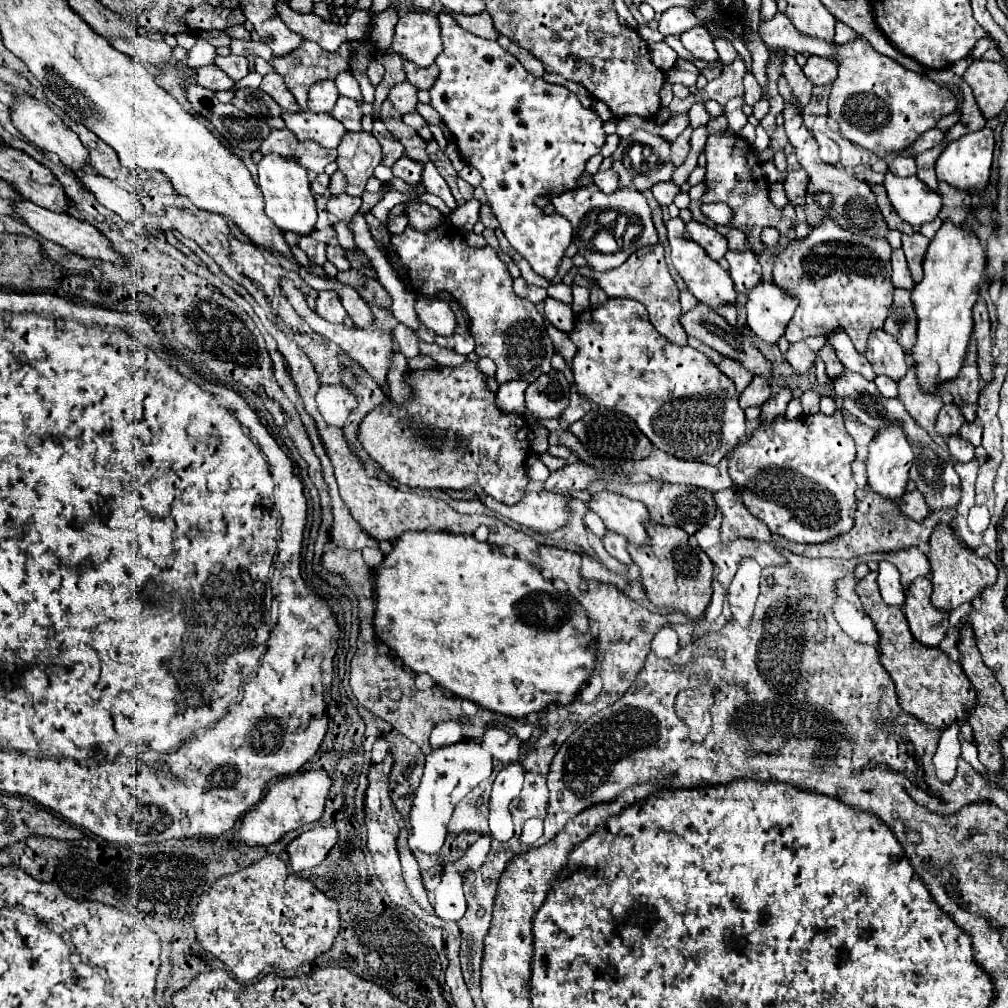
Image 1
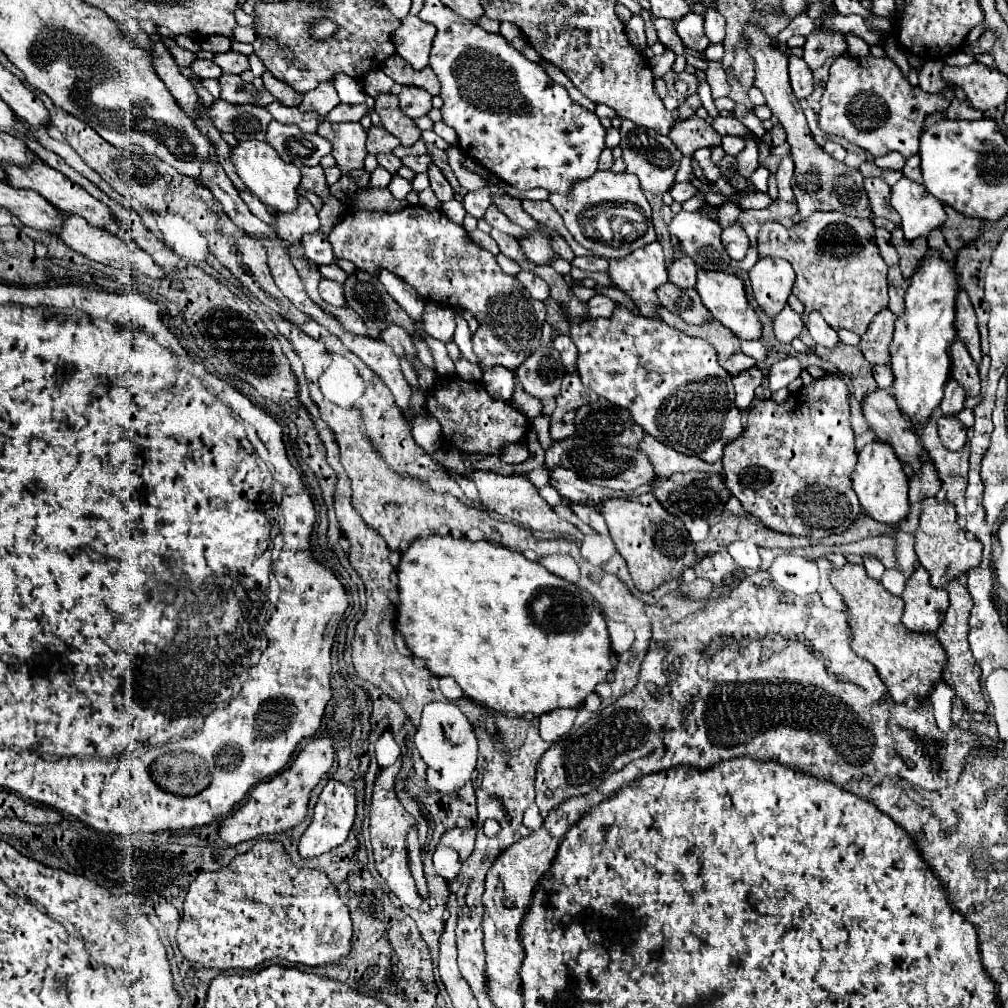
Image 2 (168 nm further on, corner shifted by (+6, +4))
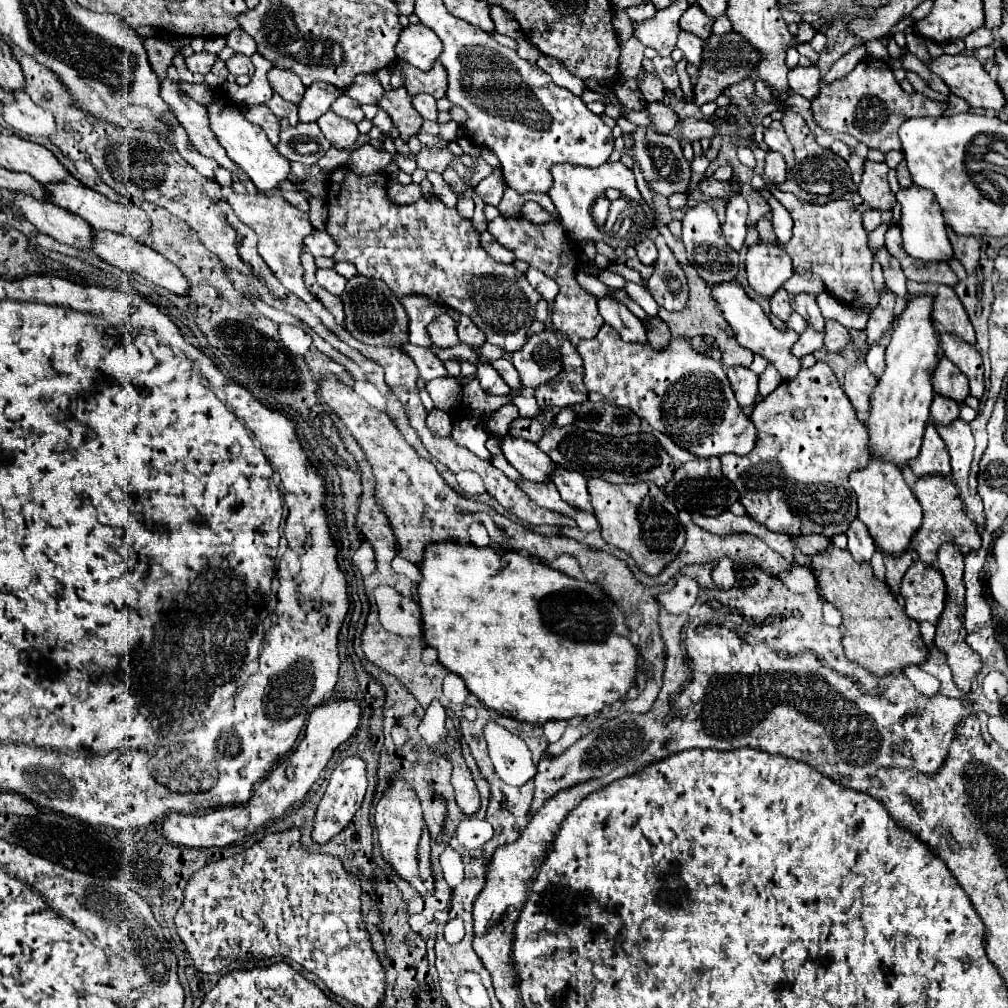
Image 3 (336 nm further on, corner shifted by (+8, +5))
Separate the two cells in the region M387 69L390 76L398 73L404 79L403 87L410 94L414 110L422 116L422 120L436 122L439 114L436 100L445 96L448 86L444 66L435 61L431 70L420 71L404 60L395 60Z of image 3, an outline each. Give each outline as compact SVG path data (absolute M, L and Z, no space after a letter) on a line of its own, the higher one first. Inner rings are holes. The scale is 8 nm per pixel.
M395 60L387 69L390 76L398 73L404 79L403 87L410 96L425 93L433 95L436 100L445 96L448 86L447 73L439 61L435 61L428 71L420 71L404 60Z
M420 93L418 95L411 96L411 103L414 106L414 110L417 114L422 116L422 120L429 120L436 122L439 114L439 110L436 108L436 99L433 95Z

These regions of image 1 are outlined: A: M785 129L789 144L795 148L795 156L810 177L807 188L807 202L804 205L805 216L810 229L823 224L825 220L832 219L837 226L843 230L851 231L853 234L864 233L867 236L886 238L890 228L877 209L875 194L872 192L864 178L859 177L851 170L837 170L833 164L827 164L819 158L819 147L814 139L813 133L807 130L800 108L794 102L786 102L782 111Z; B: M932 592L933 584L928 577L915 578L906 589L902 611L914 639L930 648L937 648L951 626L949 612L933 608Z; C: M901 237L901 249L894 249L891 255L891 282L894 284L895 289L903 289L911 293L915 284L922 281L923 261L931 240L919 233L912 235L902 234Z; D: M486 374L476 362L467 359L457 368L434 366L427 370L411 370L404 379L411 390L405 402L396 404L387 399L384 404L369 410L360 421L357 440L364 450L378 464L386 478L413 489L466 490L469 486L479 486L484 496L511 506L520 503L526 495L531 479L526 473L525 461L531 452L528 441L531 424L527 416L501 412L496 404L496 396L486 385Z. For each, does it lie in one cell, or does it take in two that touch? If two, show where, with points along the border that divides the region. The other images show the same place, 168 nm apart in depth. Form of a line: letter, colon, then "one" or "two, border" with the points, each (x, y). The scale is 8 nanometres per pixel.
A: one
B: one
C: two, border (901, 248), (911, 279), (915, 283)
D: one

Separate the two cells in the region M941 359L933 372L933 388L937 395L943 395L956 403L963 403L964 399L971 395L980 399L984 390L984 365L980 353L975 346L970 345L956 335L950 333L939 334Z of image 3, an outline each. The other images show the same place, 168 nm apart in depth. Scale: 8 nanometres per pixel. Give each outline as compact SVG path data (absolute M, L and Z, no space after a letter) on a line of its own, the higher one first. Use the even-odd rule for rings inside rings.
M939 334L942 356L950 360L960 369L969 381L969 391L972 397L980 399L984 390L984 365L980 353L975 346L970 345L956 335Z
M941 355L933 372L933 388L937 395L943 395L956 403L963 403L970 395L969 381L956 365Z

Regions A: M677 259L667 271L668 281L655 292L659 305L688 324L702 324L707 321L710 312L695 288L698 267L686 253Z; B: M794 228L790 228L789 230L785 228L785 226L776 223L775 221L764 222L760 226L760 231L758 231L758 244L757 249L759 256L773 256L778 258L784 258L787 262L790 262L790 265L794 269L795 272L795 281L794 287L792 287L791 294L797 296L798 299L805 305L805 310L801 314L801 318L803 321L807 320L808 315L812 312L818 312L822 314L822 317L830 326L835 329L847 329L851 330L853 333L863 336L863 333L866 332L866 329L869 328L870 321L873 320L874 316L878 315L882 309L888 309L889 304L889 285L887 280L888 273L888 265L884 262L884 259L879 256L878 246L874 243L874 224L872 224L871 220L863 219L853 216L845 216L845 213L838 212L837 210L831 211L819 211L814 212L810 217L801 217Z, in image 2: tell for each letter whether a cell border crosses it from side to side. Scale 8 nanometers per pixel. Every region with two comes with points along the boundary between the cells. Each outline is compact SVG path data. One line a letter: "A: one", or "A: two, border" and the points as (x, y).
A: two, border (668, 281), (674, 282), (681, 288), (694, 288)
B: one

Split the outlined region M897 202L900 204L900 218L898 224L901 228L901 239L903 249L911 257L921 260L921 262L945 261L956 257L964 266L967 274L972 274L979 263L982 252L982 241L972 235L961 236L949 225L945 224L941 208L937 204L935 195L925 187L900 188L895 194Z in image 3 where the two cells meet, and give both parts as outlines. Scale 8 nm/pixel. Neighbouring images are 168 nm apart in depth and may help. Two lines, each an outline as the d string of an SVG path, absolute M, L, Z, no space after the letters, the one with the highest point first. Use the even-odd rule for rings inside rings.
M912 184L911 187L900 188L895 197L902 211L898 224L901 228L904 251L921 262L947 262L952 258L953 249L947 234L945 219L935 195L930 190L925 190L925 187Z
M945 224L947 234L953 249L953 257L964 266L967 274L972 274L979 263L982 252L982 241L972 235L961 236L949 225Z

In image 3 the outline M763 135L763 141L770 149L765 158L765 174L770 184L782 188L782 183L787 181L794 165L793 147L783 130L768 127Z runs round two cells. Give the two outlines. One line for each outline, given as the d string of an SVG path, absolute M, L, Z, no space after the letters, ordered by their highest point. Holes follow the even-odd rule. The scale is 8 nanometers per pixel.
M768 127L763 135L763 141L768 145L768 149L779 152L783 155L787 164L787 170L791 171L794 165L795 156L793 153L793 147L790 144L790 140L788 140L785 131L777 131L772 127Z
M767 151L764 164L764 171L769 183L782 188L782 183L789 178L789 171L784 156L776 151Z

